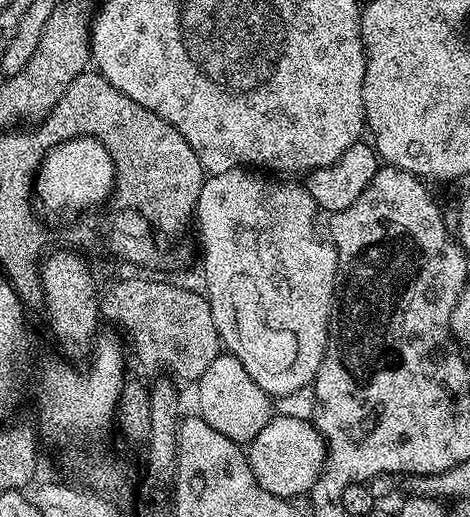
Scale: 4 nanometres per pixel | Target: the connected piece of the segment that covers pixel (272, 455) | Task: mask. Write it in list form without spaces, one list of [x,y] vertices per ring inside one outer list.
[[[275,414],[262,432],[246,447],[248,464],[262,489],[274,496],[293,500],[311,492],[327,463],[327,447],[311,420]]]

